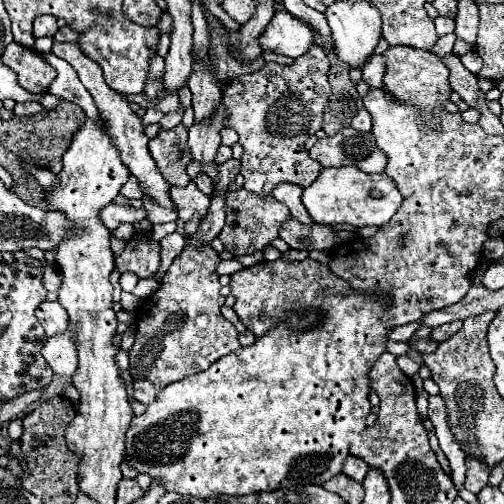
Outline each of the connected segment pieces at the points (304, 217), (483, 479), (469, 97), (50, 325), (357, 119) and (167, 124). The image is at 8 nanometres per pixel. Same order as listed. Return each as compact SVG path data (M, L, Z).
M278 183L272 189L272 197L276 197L280 203L284 203L290 209L290 215L294 219L298 219L300 223L312 223L306 207L302 205L302 187L300 185L292 185L292 183Z
M466 457L466 489L478 495L488 485L490 467L478 457Z
M450 53L444 57L448 69L450 69L450 87L460 95L462 101L468 103L468 107L476 107L478 99L484 95L478 87L476 75L472 75L460 61L458 55Z
M58 301L40 303L36 309L36 317L42 323L42 327L46 329L48 337L52 337L58 331L64 331L64 327L68 327L68 313L64 311L64 307Z
M360 109L360 111L354 115L352 127L354 127L356 131L370 131L370 129L372 129L372 119L370 119L370 115L368 115L366 109Z
M180 105L180 107L178 107L178 111L164 115L164 117L162 117L162 121L160 121L162 129L172 129L172 127L176 127L176 125L182 121L182 113L184 113L184 105Z

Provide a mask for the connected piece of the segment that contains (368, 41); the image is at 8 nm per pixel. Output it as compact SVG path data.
M332 1L326 7L324 15L332 29L334 51L338 59L350 67L362 67L374 53L374 47L378 45L378 39L380 39L382 19L376 5L370 1Z

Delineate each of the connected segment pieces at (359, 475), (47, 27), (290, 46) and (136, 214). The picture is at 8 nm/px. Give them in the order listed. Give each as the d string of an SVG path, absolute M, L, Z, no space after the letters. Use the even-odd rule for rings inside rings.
M348 455L348 459L344 461L344 469L342 469L348 477L352 477L352 479L356 479L356 481L362 481L364 477L366 477L366 473L368 473L368 465L366 465L366 461L364 459L358 459L358 457L354 457L354 455Z
M52 15L36 17L36 21L34 21L34 35L36 37L54 37L56 31L58 31L58 25Z
M280 11L270 19L258 41L262 51L296 59L304 55L314 43L314 31L306 23L292 17L288 11Z
M108 205L104 211L100 211L100 217L104 219L106 227L114 231L122 223L136 223L147 217L144 209L134 209L134 207L124 207L124 205Z

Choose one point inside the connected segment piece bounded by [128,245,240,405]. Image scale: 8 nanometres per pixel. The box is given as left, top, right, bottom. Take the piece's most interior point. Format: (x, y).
(180, 331)

